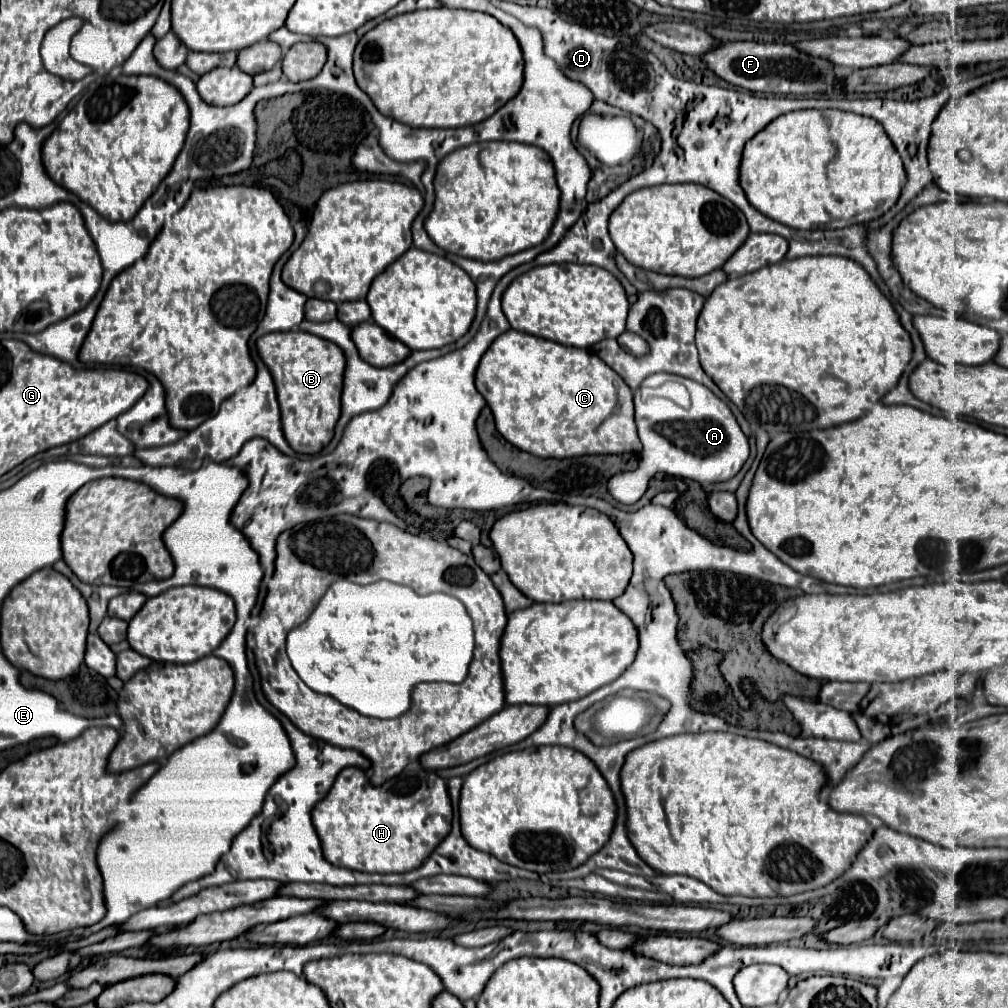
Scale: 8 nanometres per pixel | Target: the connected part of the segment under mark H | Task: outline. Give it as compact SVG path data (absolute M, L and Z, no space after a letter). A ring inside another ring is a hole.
M346 767L344 771L340 771L336 775L336 781L334 781L332 789L328 791L326 799L318 801L318 805L312 809L312 825L314 825L314 829L316 829L318 837L320 837L322 853L326 857L326 861L332 863L332 865L338 865L338 867L344 867L344 865L378 865L378 867L358 867L358 871L376 869L376 873L406 873L406 871L412 871L412 869L420 867L422 861L436 849L436 845L450 833L450 821L452 821L452 805L450 805L450 797L448 797L444 779L440 779L434 771L426 771L426 769L412 771L412 767L408 767L406 771L402 771L400 775L396 775L394 779L388 779L382 785L370 785L370 781L368 781L368 777L364 775L362 769L358 769L358 767Z

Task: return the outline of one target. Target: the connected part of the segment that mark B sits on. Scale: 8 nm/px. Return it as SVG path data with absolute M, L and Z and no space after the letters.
M304 331L268 333L256 341L256 349L274 379L276 395L282 411L282 431L288 445L296 453L308 453L308 455L320 453L330 443L334 435L334 425L340 417L340 393L342 393L342 379L344 379L344 365L346 365L342 349L326 339L320 339Z

